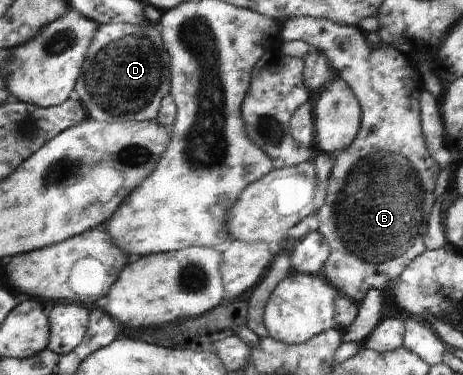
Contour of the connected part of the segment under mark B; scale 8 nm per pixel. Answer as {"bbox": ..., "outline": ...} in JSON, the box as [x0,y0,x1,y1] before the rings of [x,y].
{"bbox":[280,16,440,305],"outline":[[[309,16],[290,18],[281,28],[280,37],[281,41],[284,42],[305,41],[305,43],[310,46],[311,51],[323,53],[323,57],[325,57],[328,63],[333,67],[335,75],[343,79],[343,81],[351,87],[351,91],[353,91],[362,110],[361,129],[359,129],[359,134],[355,137],[355,141],[353,141],[349,147],[345,147],[343,151],[334,156],[335,166],[333,167],[333,171],[331,171],[331,175],[329,175],[329,178],[326,180],[326,197],[324,203],[317,211],[317,217],[319,219],[319,229],[317,232],[325,237],[325,241],[327,241],[330,249],[329,257],[327,257],[327,261],[325,261],[323,267],[321,267],[321,275],[332,287],[335,287],[335,289],[339,291],[341,296],[347,297],[349,301],[360,305],[370,289],[377,289],[379,291],[385,290],[388,287],[387,284],[389,281],[397,280],[405,270],[405,267],[407,267],[413,259],[416,259],[421,255],[423,251],[426,251],[423,239],[425,233],[427,233],[429,215],[433,210],[433,203],[435,203],[435,175],[439,173],[440,169],[435,160],[429,155],[421,127],[419,97],[423,90],[422,88],[424,88],[420,79],[422,77],[422,67],[417,67],[415,59],[407,59],[407,55],[402,54],[394,45],[372,45],[366,41],[364,32],[360,28],[341,25],[341,23],[331,22],[325,18],[313,18]]]}

